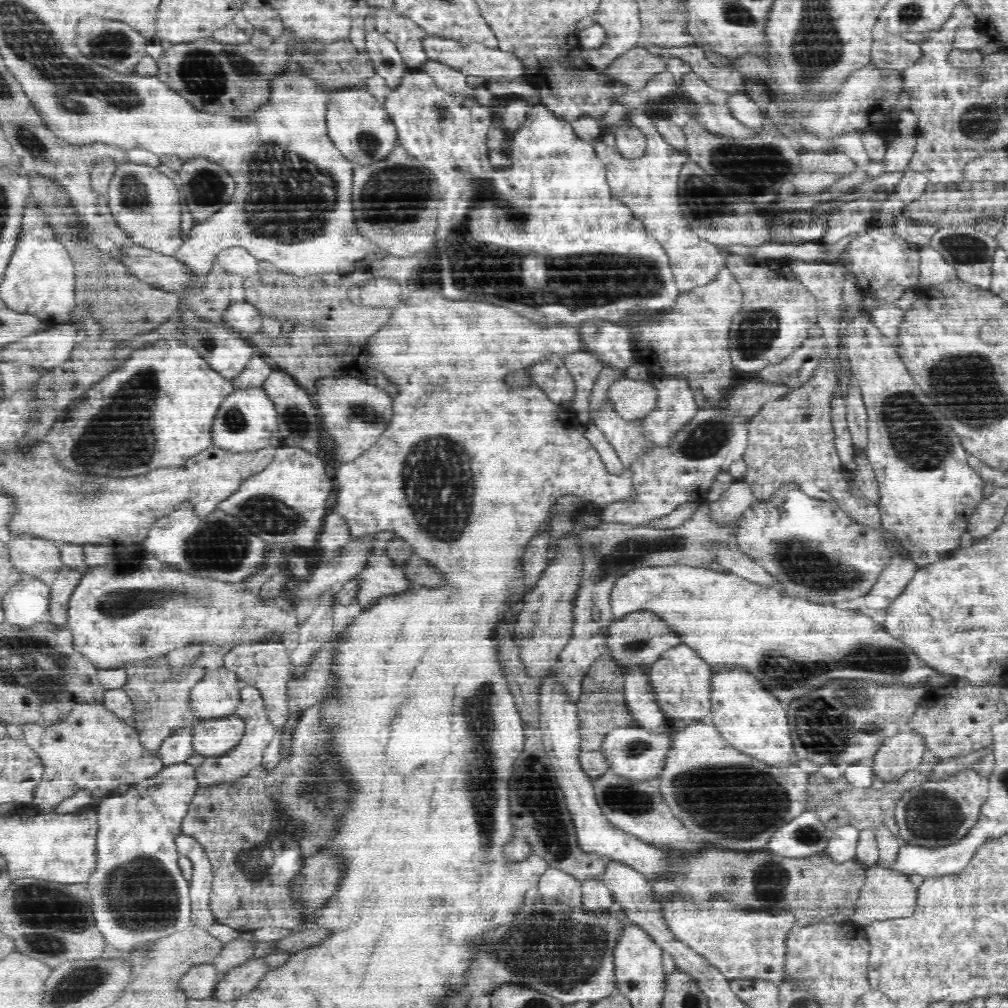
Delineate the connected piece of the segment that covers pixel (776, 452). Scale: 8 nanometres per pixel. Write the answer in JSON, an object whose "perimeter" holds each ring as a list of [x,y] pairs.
{"perimeter":[[[826,352],[824,356],[819,357],[820,362],[818,362],[816,368],[812,370],[812,374],[808,376],[808,380],[804,380],[802,384],[797,385],[796,388],[790,388],[788,391],[788,394],[784,394],[784,396],[777,397],[776,400],[768,400],[768,402],[765,402],[764,405],[761,406],[760,411],[749,420],[749,427],[750,427],[750,434],[748,435],[749,443],[746,449],[746,452],[743,454],[742,458],[746,461],[747,464],[747,471],[746,474],[743,476],[743,480],[746,481],[752,489],[754,498],[757,500],[765,500],[766,497],[770,496],[774,490],[776,490],[776,486],[778,484],[784,484],[784,482],[795,480],[800,484],[800,490],[802,490],[806,495],[810,496],[811,498],[816,498],[816,496],[812,496],[812,492],[814,492],[814,488],[816,490],[826,490],[826,492],[830,492],[833,496],[833,500],[836,500],[838,504],[842,504],[844,500],[848,502],[848,504],[852,504],[852,506],[842,506],[844,508],[844,512],[848,512],[850,516],[858,523],[863,524],[865,527],[870,527],[873,529],[880,529],[880,526],[882,524],[881,521],[881,512],[879,511],[879,508],[874,506],[869,506],[866,508],[866,506],[856,506],[856,496],[855,498],[852,498],[850,496],[850,493],[848,493],[848,481],[844,477],[844,465],[842,464],[842,461],[839,459],[836,447],[835,447],[835,425],[834,425],[834,418],[836,416],[835,412],[835,398],[838,396],[838,390],[840,390],[840,363],[836,362],[838,358],[832,358],[832,354],[830,352]]]}

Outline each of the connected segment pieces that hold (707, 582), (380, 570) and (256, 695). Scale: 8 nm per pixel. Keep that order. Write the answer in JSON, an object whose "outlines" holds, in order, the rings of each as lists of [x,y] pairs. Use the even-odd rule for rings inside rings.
{"outlines":[[[[678,564],[672,566],[638,567],[625,574],[616,583],[611,594],[611,609],[616,619],[626,616],[629,612],[640,609],[652,609],[652,612],[657,612],[664,620],[668,620],[676,628],[675,631],[680,632],[680,636],[684,636],[683,643],[688,644],[692,648],[696,648],[696,652],[700,654],[700,658],[704,658],[708,664],[744,664],[746,668],[752,668],[752,672],[756,672],[756,676],[760,676],[760,680],[764,680],[764,684],[768,684],[768,688],[772,688],[772,692],[776,692],[776,696],[780,696],[780,700],[784,700],[784,702],[790,702],[796,696],[802,696],[804,692],[810,692],[812,688],[824,686],[832,678],[860,679],[882,685],[902,684],[903,687],[912,688],[924,684],[926,680],[934,678],[937,674],[938,676],[944,676],[946,674],[946,672],[941,672],[939,669],[937,670],[928,666],[924,660],[920,660],[920,657],[914,654],[914,651],[908,644],[903,640],[893,637],[884,627],[881,628],[880,625],[874,622],[870,615],[866,613],[866,609],[863,606],[856,610],[839,608],[836,603],[816,603],[802,597],[792,598],[792,596],[782,596],[782,592],[778,592],[776,588],[746,580],[737,574],[722,569],[709,569],[707,566],[700,567],[690,564]]],[[[372,555],[359,576],[362,582],[357,602],[362,608],[372,608],[384,596],[398,596],[412,590],[405,569],[388,555]]],[[[252,686],[242,688],[242,702],[239,702],[234,714],[246,720],[244,736],[234,750],[219,756],[206,757],[205,762],[197,767],[199,770],[200,787],[212,785],[216,781],[234,781],[238,777],[244,777],[250,769],[263,763],[265,749],[278,731],[278,728],[266,717],[260,692],[256,688],[252,688]]]]}

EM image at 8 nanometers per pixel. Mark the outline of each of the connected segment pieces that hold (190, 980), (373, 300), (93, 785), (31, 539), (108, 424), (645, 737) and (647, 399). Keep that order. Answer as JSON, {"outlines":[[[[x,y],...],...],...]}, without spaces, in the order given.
{"outlines":[[[[206,963],[192,967],[183,976],[180,984],[189,998],[206,998],[215,994],[215,988],[221,976],[214,963]]],[[[372,278],[360,288],[360,299],[362,305],[370,307],[392,307],[399,306],[400,286],[396,280],[390,278]]],[[[76,703],[60,720],[52,724],[42,725],[38,722],[28,722],[21,725],[21,729],[28,746],[36,752],[46,766],[44,780],[36,788],[33,800],[33,804],[44,812],[52,812],[54,807],[64,802],[66,798],[74,796],[78,790],[88,792],[93,798],[92,803],[99,802],[104,797],[108,797],[110,792],[117,790],[121,784],[132,786],[155,776],[157,772],[165,768],[157,751],[150,751],[144,747],[135,727],[116,717],[114,713],[106,709],[103,703]]],[[[29,532],[10,534],[8,551],[10,563],[17,571],[29,571],[29,575],[42,578],[49,588],[64,566],[56,542],[42,536],[34,536]]],[[[174,340],[172,342],[158,342],[156,346],[136,351],[130,357],[130,360],[126,361],[126,364],[118,367],[114,372],[108,374],[106,378],[97,382],[94,388],[90,388],[82,398],[77,398],[76,404],[72,404],[63,418],[59,418],[48,431],[44,438],[46,440],[44,443],[48,445],[49,450],[52,451],[52,456],[58,460],[60,466],[64,466],[64,468],[68,468],[68,472],[76,472],[76,474],[92,474],[92,476],[110,476],[110,479],[121,479],[142,476],[159,468],[179,467],[186,464],[188,459],[206,451],[207,448],[214,444],[212,426],[215,423],[216,415],[220,410],[220,406],[224,403],[224,399],[236,389],[238,389],[238,385],[235,384],[235,381],[224,378],[192,346],[186,346],[186,343],[175,342]]],[[[668,723],[658,728],[646,728],[640,724],[628,724],[609,732],[604,739],[602,750],[583,752],[580,763],[593,779],[612,771],[634,780],[657,780],[668,760],[668,752],[675,740],[675,731]]],[[[629,377],[614,380],[609,392],[620,417],[629,423],[644,419],[659,402],[658,389],[652,382]]]]}

